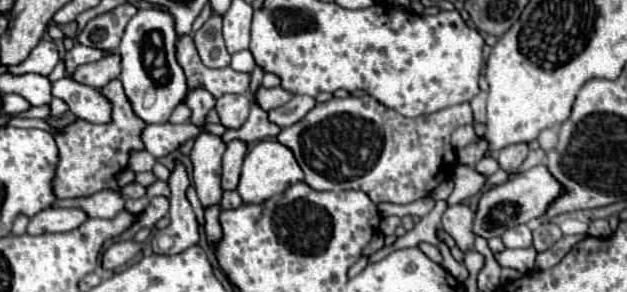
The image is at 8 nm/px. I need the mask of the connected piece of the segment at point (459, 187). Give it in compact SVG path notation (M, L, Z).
M455 166L455 170L453 170L455 190L447 198L447 206L459 204L461 200L475 196L483 188L485 180L487 180L487 176L475 172L471 166Z

